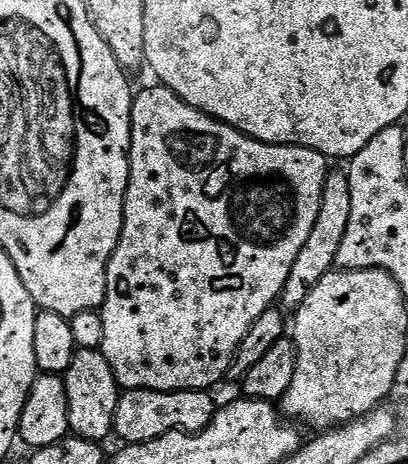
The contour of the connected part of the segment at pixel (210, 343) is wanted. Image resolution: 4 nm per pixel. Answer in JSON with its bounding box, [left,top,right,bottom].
[99,86,330,391]

